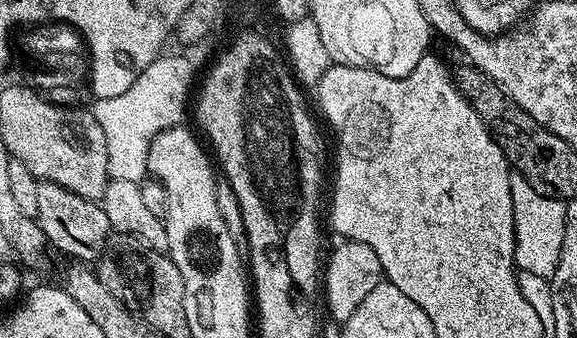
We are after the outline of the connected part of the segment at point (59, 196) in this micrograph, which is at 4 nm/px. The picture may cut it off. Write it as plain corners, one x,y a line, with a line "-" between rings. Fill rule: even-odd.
38,181
37,187
39,188
38,203
39,212
35,219
38,226
45,234
46,243
50,247
53,246
57,250
62,250
65,254
70,254
73,260
81,264
93,264
101,256
101,251
105,249
110,237
111,227
107,220
107,212
97,202
87,200
83,196
79,196
75,192
71,192
67,188
63,188
54,182

